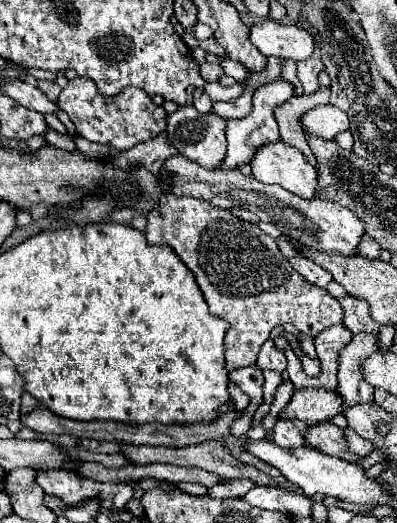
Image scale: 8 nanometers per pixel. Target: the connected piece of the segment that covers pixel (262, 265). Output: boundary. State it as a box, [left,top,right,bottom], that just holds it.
[145,194,343,370]

